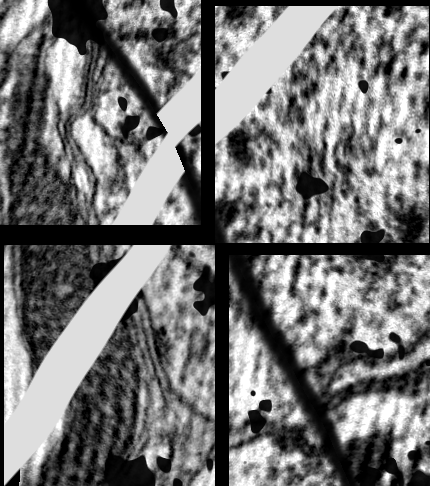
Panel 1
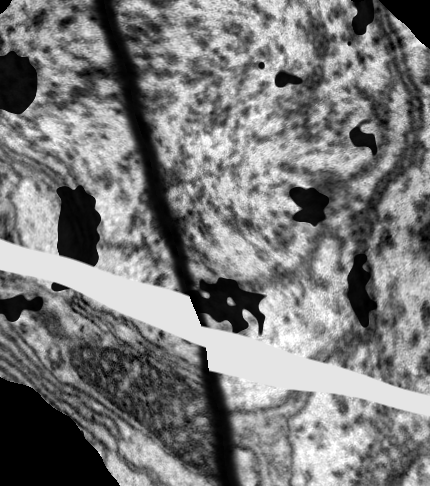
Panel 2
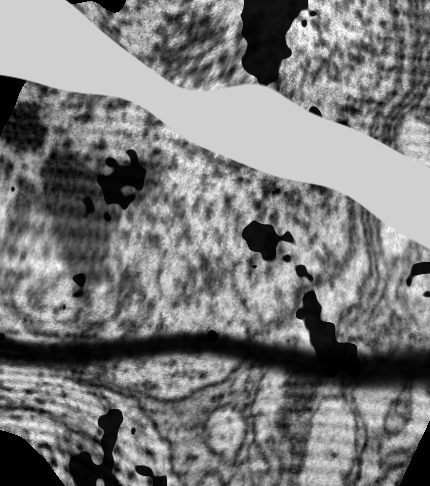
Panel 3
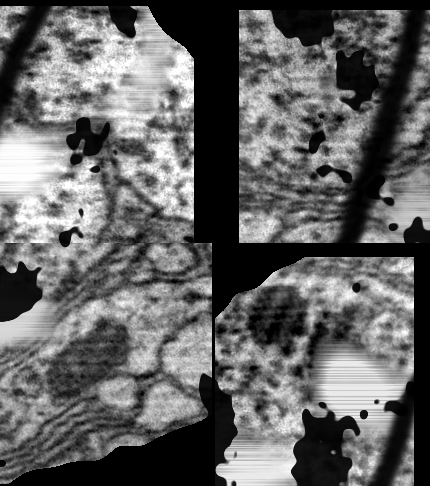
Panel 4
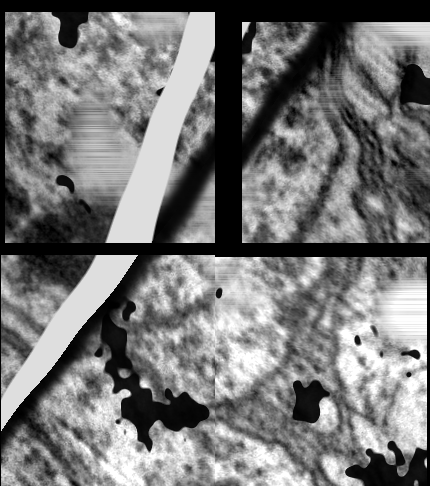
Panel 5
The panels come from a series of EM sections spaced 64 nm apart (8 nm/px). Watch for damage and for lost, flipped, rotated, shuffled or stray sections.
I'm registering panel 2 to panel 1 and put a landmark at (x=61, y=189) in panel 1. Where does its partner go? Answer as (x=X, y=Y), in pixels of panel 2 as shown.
(x=121, y=355)

